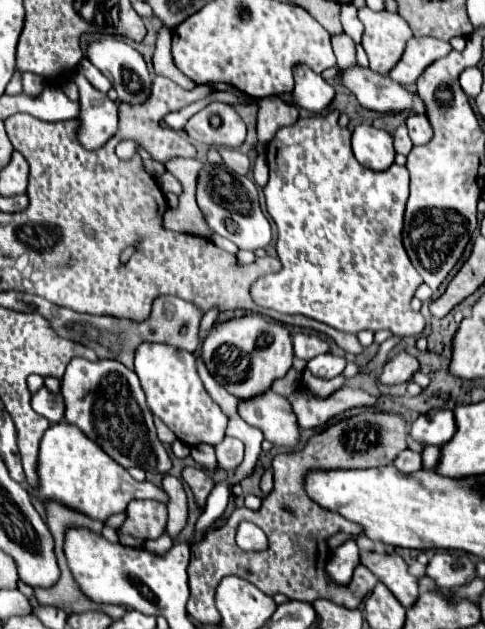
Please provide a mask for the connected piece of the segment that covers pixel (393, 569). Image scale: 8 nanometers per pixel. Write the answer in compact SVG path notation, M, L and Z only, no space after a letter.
M367 552L361 554L361 564L369 568L379 578L379 582L383 582L405 608L411 608L415 604L419 596L417 578L409 574L409 568L401 556Z

